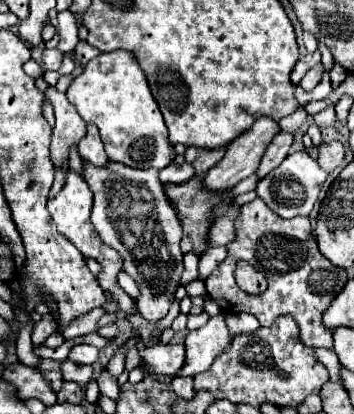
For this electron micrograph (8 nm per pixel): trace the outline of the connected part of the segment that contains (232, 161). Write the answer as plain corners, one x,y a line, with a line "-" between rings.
257,118
253,126
229,144
225,156
205,176
205,188
209,190
231,190
237,182
257,172
261,156
269,142
279,132
279,124
273,118

